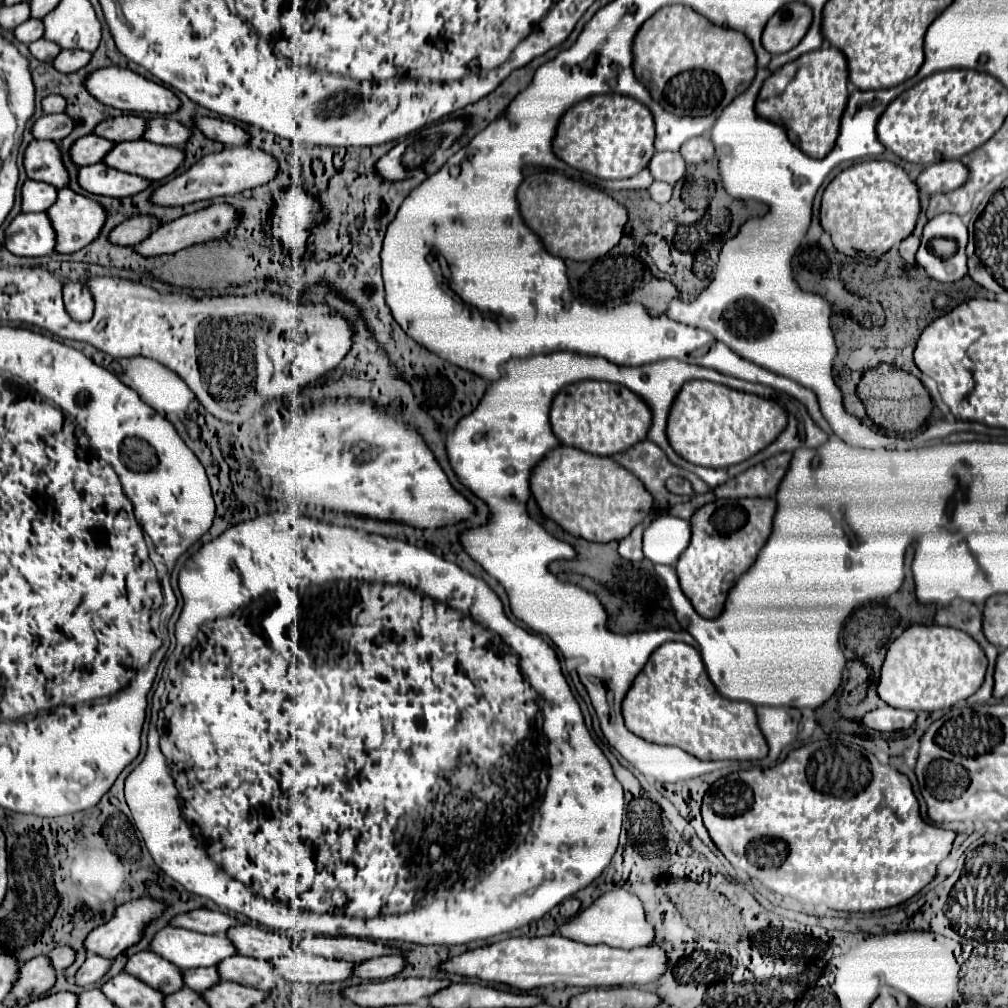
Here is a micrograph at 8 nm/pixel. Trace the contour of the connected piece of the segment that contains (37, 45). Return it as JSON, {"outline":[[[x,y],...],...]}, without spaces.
{"outline":[[[37,39],[35,43],[29,45],[29,51],[33,53],[35,59],[51,63],[55,59],[55,55],[61,53],[61,47],[55,45],[55,43],[51,43],[51,41],[47,41],[47,39]]]}

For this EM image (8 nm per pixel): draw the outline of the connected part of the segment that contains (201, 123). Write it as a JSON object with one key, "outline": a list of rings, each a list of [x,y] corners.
{"outline":[[[197,117],[197,127],[213,141],[219,141],[223,145],[247,145],[251,141],[249,133],[229,121],[211,119],[211,117]]]}

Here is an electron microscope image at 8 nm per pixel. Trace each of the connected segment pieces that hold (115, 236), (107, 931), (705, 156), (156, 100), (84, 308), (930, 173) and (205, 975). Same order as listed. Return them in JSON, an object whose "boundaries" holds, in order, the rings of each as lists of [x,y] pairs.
{"boundaries":[[[[137,215],[137,217],[125,219],[119,227],[115,227],[111,231],[109,239],[115,245],[139,245],[159,225],[161,225],[161,219],[159,217],[153,217],[153,215]]],[[[139,897],[135,901],[127,901],[115,909],[115,917],[111,921],[99,925],[85,939],[85,947],[91,953],[103,955],[107,959],[115,959],[129,947],[137,945],[145,933],[145,927],[159,919],[165,913],[167,905],[159,905],[159,901],[151,901],[151,897]]],[[[695,137],[689,139],[683,147],[681,147],[681,155],[683,159],[691,165],[691,163],[701,163],[701,161],[709,161],[715,155],[715,147],[711,143],[709,137]]],[[[109,67],[109,69],[99,69],[93,71],[91,77],[87,77],[85,83],[87,91],[97,97],[101,103],[109,105],[109,107],[117,107],[123,111],[137,111],[137,113],[175,113],[181,109],[181,101],[179,97],[165,85],[159,85],[155,81],[149,81],[129,69],[121,69],[121,67]]],[[[81,279],[67,281],[67,283],[65,283],[63,301],[65,301],[67,313],[69,313],[75,321],[89,321],[89,319],[93,317],[95,301],[93,301],[93,297],[91,297],[91,291],[87,289],[87,285],[83,285]]],[[[941,161],[939,165],[929,165],[917,179],[921,193],[949,193],[965,185],[969,173],[961,161]]],[[[203,967],[203,969],[187,969],[183,971],[183,981],[185,987],[191,987],[195,991],[207,991],[213,985],[217,985],[217,981],[221,981],[217,967]]]]}

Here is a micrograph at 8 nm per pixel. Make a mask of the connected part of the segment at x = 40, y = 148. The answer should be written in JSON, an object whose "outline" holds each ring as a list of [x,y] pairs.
{"outline":[[[31,141],[25,151],[25,171],[29,179],[49,183],[57,189],[69,185],[69,173],[55,141]]]}

